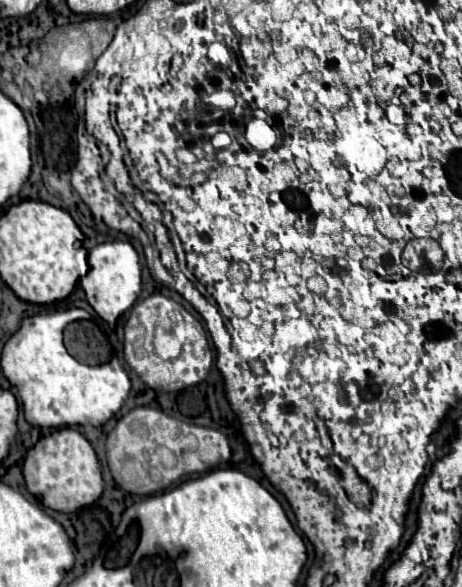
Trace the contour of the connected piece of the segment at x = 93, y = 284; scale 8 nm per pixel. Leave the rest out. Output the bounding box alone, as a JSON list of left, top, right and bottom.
[80,242,142,324]

